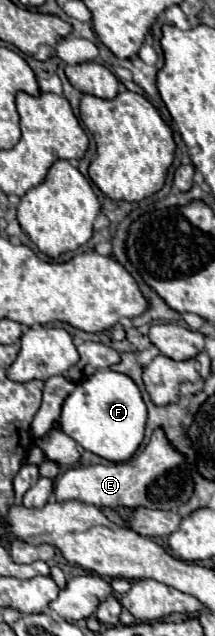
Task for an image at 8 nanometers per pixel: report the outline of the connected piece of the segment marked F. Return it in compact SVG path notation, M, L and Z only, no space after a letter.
M100 369L84 383L76 385L74 393L62 405L60 427L86 451L92 451L108 461L128 461L144 437L146 405L136 383L112 369Z

